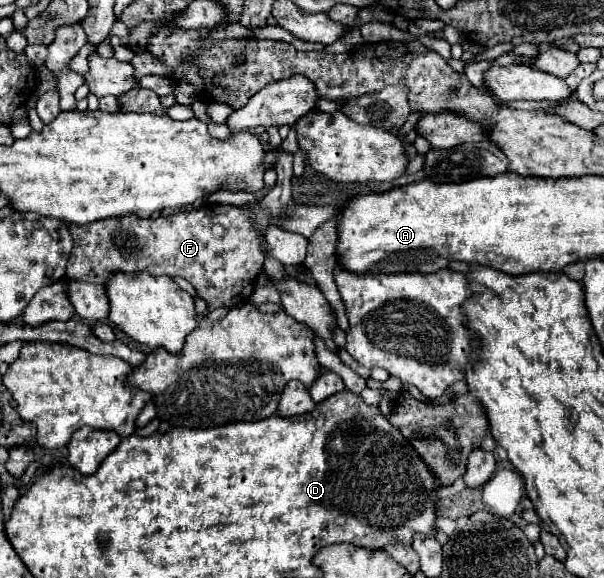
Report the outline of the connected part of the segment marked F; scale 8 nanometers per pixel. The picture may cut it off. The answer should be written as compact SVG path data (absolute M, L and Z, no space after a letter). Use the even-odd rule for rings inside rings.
M281 147L273 149L277 155L275 171L277 182L275 187L261 197L255 205L205 205L201 209L191 209L183 213L171 213L161 215L157 219L139 219L135 215L131 217L111 217L111 219L99 219L87 225L67 225L69 233L73 235L73 249L67 263L67 277L77 281L89 281L89 283L105 283L107 277L113 271L149 271L151 275L167 275L167 277L183 277L187 279L197 295L207 303L207 311L197 315L197 325L201 319L205 319L213 309L217 307L237 307L251 299L255 291L255 279L263 267L265 255L261 249L261 243L265 241L267 227L279 227L285 231L299 233L303 237L311 237L311 233L325 223L327 219L338 216L341 204L334 206L307 206L299 205L291 197L291 177L293 177L293 155L289 151L283 151Z

